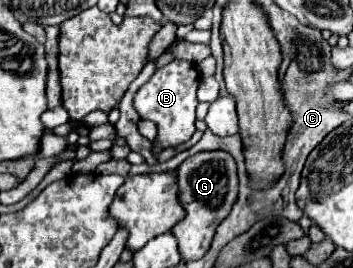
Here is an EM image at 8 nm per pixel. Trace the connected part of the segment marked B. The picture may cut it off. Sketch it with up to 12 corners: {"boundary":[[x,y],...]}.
{"boundary":[[196,65],[156,69],[132,103],[158,127],[152,155],[196,131]]}

